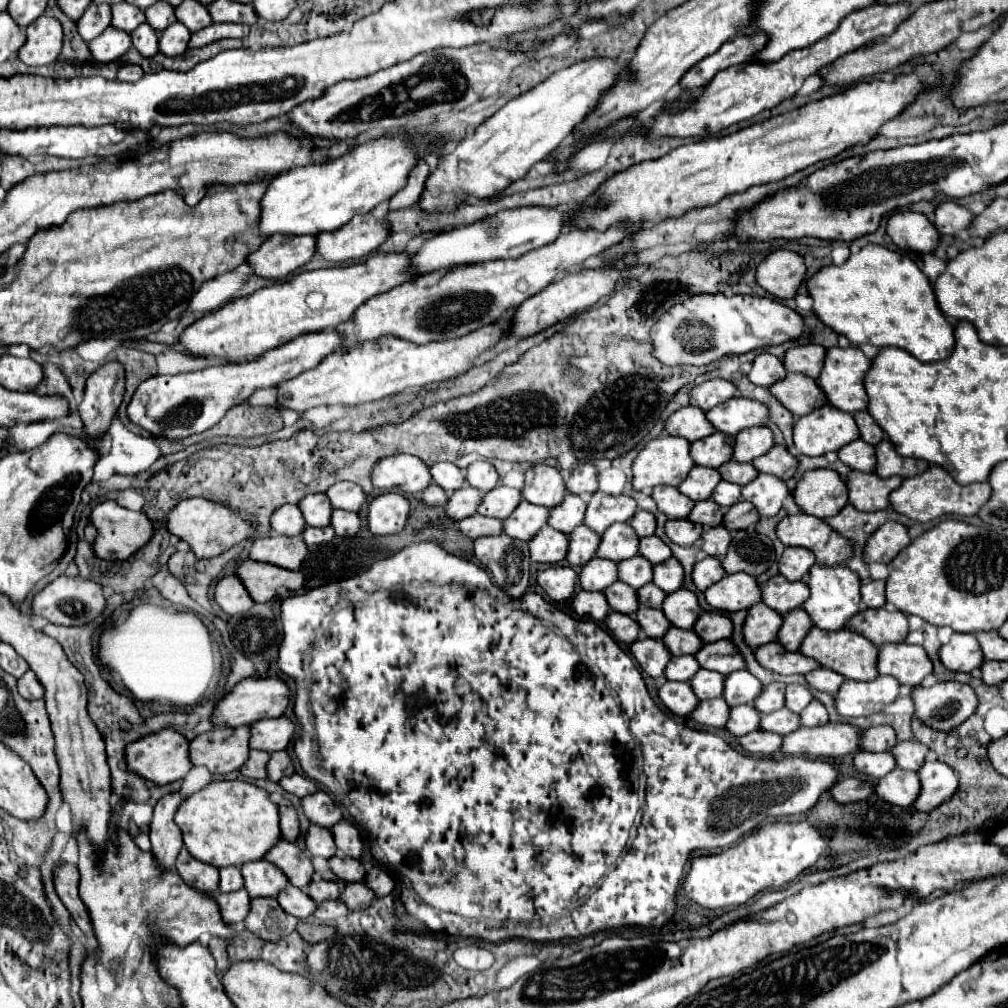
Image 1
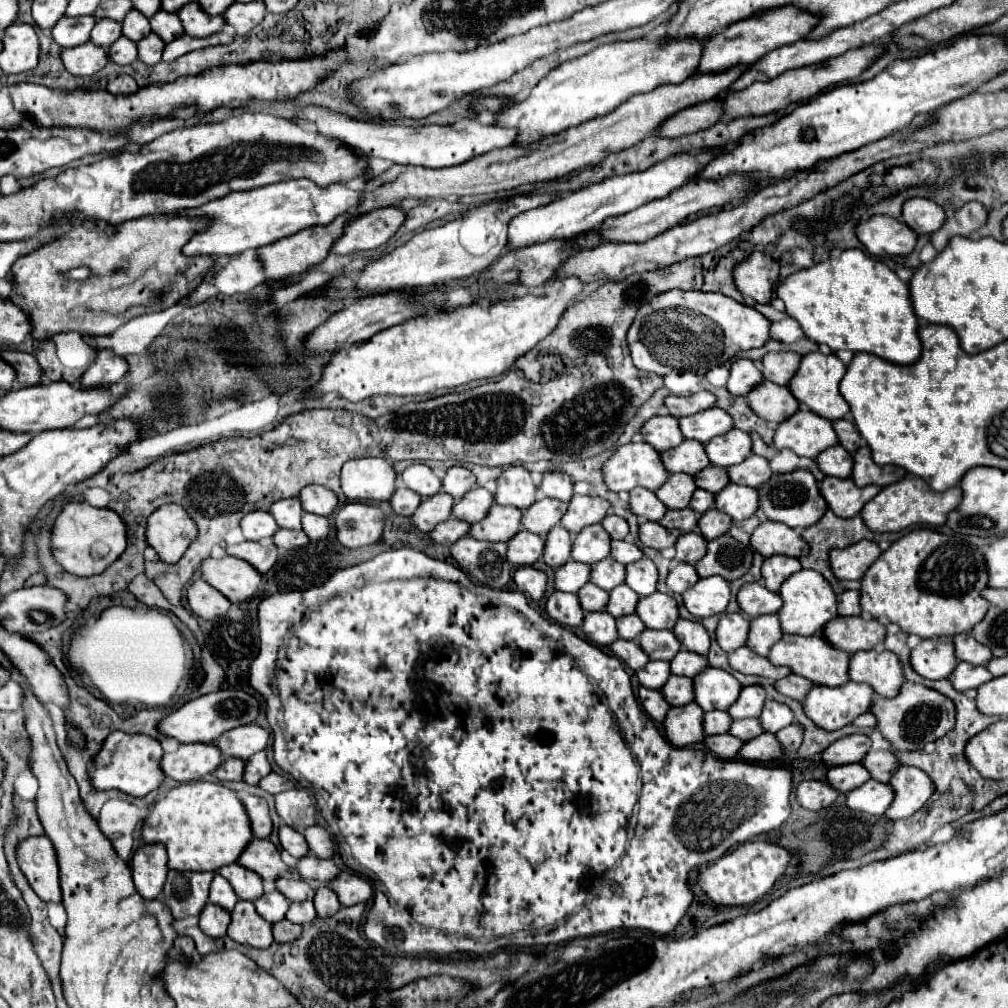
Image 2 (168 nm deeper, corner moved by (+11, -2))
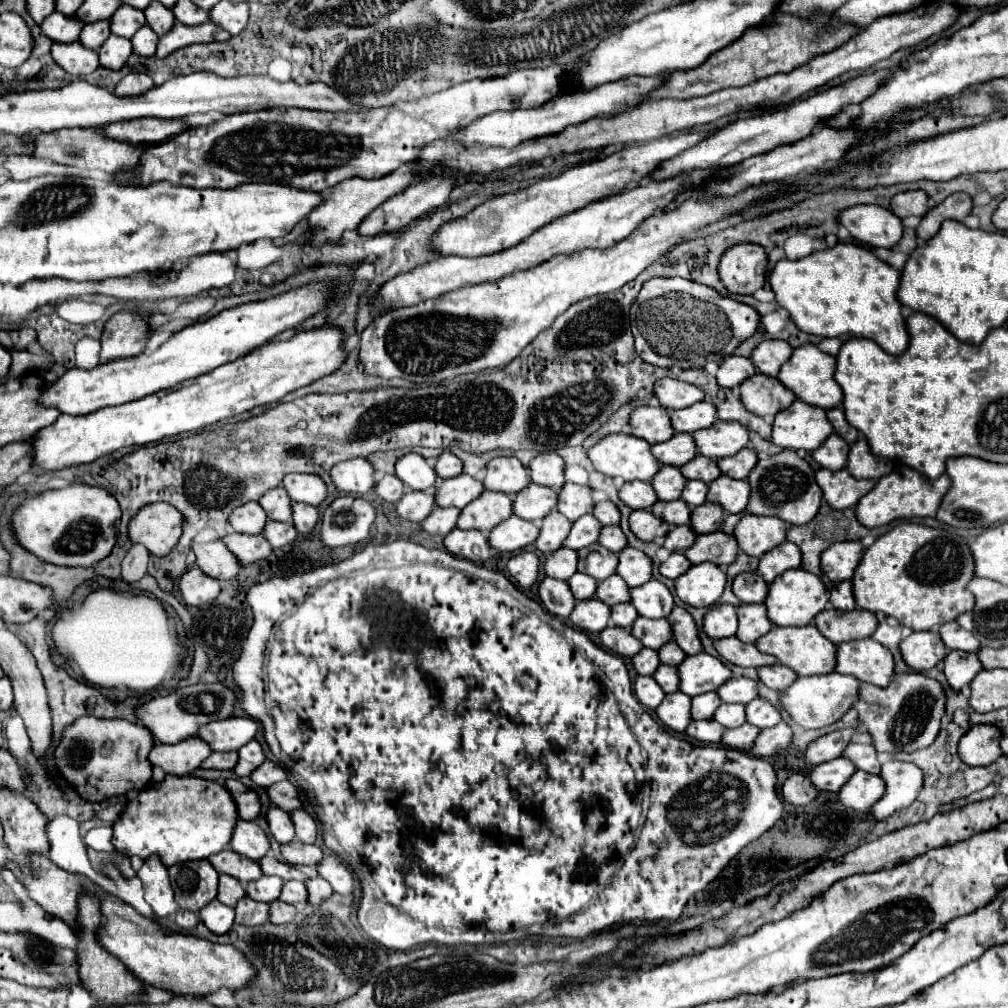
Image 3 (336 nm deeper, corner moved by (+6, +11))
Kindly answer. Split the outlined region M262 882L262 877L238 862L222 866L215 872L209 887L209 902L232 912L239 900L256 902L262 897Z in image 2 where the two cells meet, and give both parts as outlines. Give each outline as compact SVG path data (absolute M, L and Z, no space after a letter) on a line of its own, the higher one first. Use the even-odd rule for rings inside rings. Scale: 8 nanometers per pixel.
M238 862L222 866L217 872L232 885L239 900L256 902L256 899L264 895L262 877L251 871L251 869L242 867Z
M215 872L209 887L209 902L232 912L238 901L238 895L236 895L232 885L220 873Z

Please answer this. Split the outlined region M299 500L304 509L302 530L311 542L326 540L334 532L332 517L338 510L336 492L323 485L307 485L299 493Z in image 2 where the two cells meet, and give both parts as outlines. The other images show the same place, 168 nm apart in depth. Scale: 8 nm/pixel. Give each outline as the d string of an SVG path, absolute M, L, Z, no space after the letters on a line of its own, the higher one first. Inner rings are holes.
M318 484L304 487L299 493L299 500L305 512L319 516L334 517L340 507L336 492Z
M304 512L302 516L302 530L311 542L326 540L331 532L334 532L332 517Z

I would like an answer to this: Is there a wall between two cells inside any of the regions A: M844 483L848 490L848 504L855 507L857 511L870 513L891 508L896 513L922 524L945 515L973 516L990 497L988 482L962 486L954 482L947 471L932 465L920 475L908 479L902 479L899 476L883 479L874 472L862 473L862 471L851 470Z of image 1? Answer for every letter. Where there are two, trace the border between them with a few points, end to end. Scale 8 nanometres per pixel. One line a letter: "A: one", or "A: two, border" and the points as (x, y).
A: two, border (903, 479), (899, 486), (888, 496), (888, 505), (890, 507)

